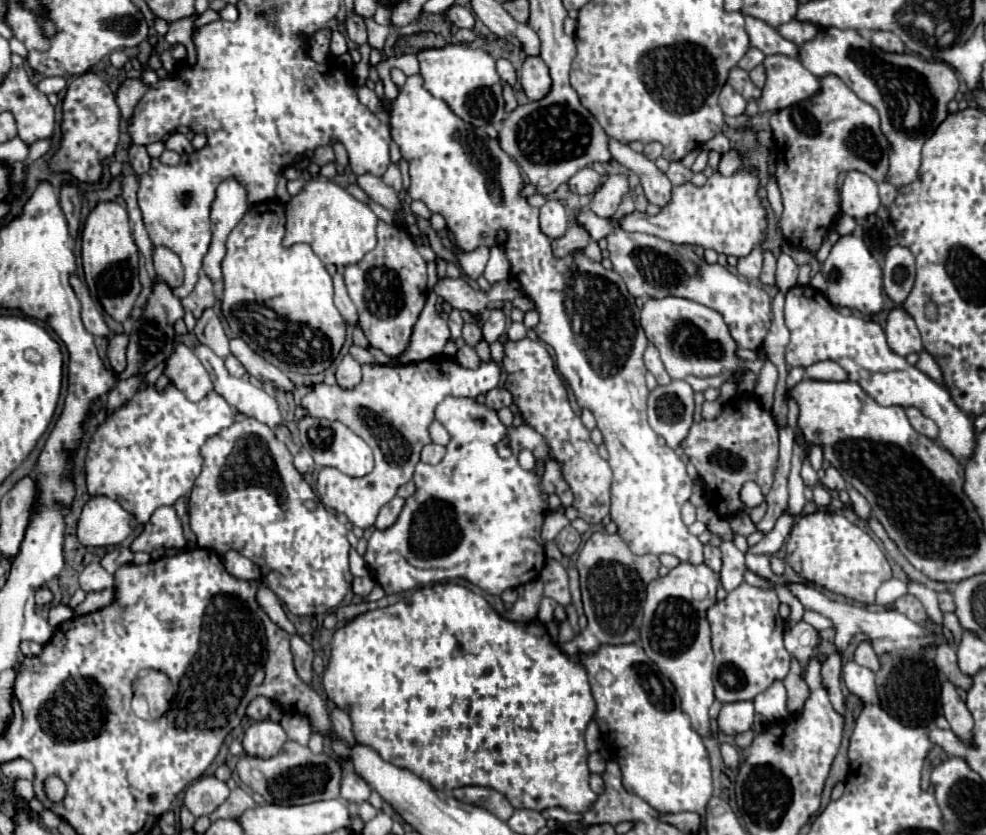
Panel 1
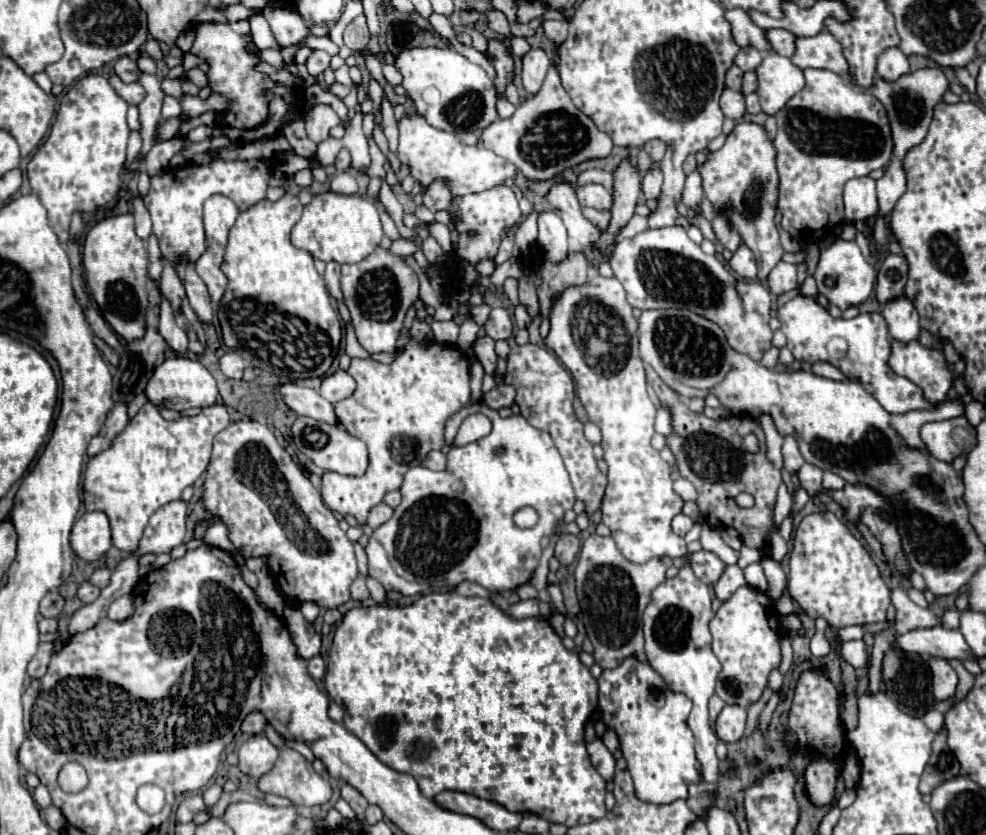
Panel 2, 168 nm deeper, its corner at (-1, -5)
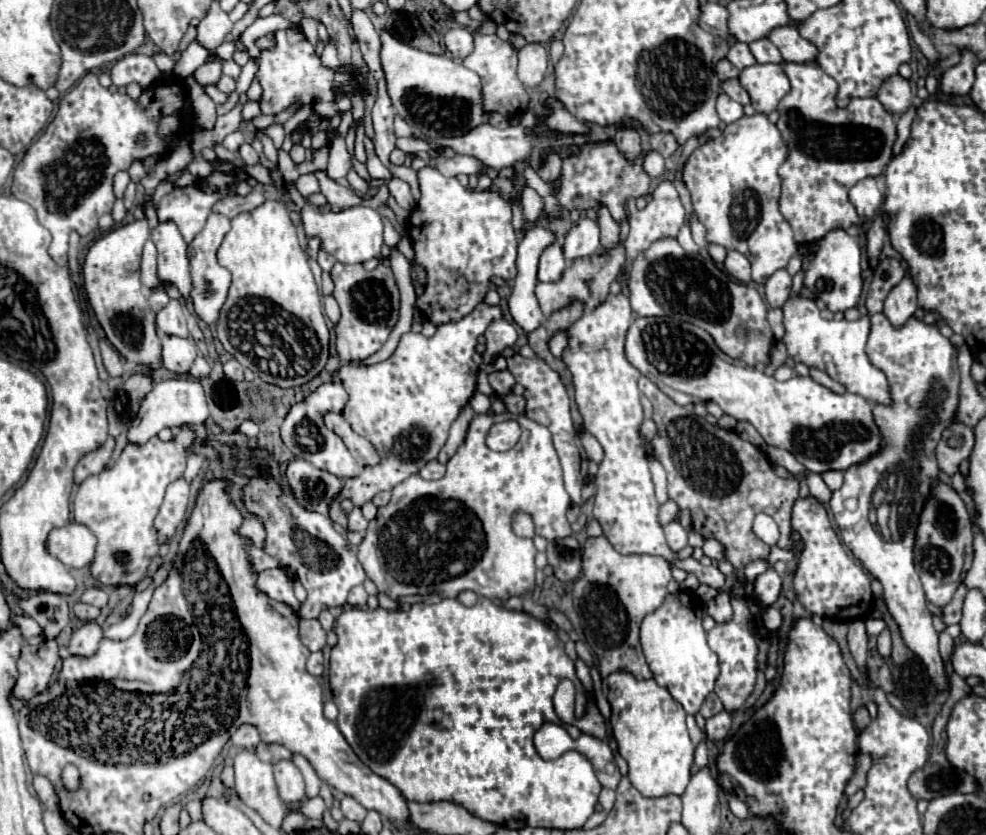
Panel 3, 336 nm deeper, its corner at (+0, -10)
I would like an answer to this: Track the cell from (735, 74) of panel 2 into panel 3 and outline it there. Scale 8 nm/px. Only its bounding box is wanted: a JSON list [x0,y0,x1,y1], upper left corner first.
[715,59,739,81]

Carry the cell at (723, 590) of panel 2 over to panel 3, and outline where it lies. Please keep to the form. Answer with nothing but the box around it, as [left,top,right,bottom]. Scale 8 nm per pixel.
[707,591,733,623]

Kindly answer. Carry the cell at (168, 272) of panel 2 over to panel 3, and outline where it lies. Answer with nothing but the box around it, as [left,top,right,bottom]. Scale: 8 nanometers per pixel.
[157,299,189,337]

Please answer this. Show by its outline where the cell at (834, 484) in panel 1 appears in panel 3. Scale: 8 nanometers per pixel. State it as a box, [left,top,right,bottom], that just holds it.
[823,471,843,491]

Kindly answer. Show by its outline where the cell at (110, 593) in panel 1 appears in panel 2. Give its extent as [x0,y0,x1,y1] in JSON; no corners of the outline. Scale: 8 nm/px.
[110,594,134,620]

